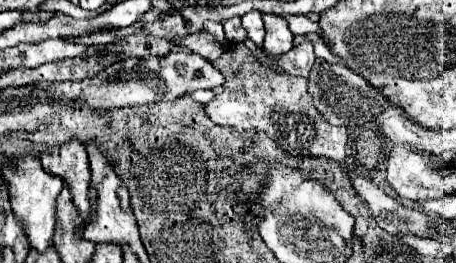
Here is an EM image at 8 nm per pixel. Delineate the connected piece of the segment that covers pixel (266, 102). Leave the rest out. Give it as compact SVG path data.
M238 43L236 47L224 51L224 55L214 63L216 69L224 71L226 83L224 93L216 95L206 105L206 113L218 125L254 129L268 133L286 153L296 157L328 157L344 163L346 147L346 127L334 127L320 119L316 107L312 107L312 97L306 91L308 81L304 77L292 77L284 71L276 71L264 63L252 51Z

